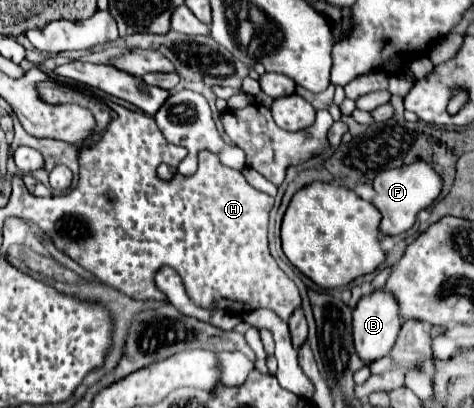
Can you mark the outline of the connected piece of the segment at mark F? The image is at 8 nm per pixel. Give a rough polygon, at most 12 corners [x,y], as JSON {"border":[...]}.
{"border":[[423,160],[379,172],[381,234],[397,236],[441,194]]}

